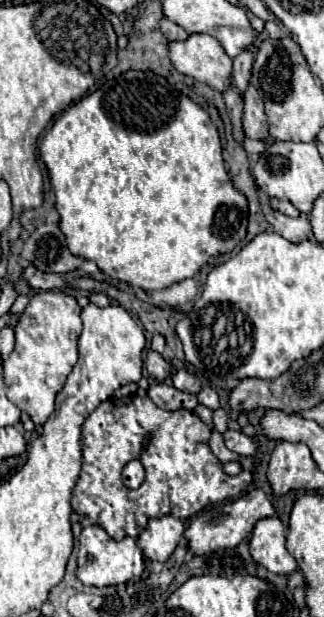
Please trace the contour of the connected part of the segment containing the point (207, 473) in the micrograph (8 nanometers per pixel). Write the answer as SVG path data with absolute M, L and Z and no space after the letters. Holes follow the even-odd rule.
M148 396L102 402L92 414L88 414L82 424L82 470L72 490L72 510L88 516L94 524L102 526L114 540L122 540L126 536L136 538L146 526L148 518L172 514L180 520L186 520L208 504L238 498L250 486L252 472L242 470L238 476L224 474L222 462L212 454L208 446L208 438L210 428L190 410L166 412L158 408ZM130 460L140 460L146 470L146 480L138 490L132 490L122 482L122 468Z

